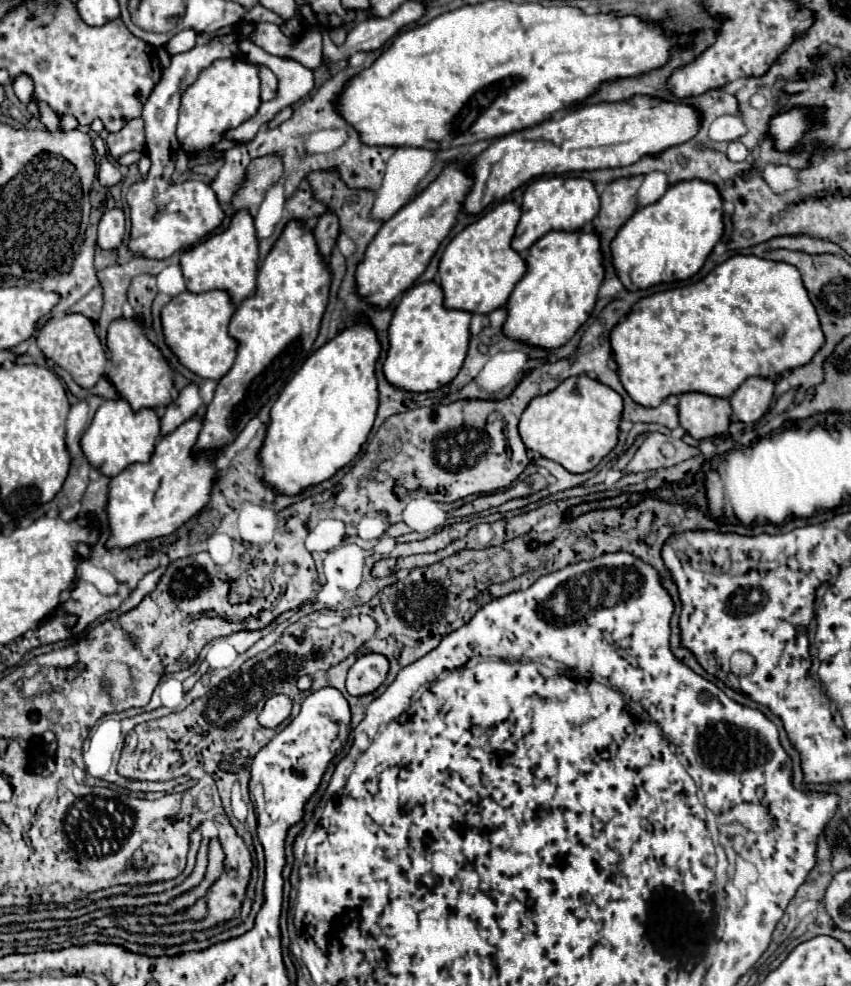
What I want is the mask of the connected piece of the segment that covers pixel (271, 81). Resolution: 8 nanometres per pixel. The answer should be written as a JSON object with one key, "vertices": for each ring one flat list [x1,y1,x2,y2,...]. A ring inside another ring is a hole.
{"vertices":[[259,67,259,79,261,79,261,99,271,101,277,93,277,77,269,67]]}

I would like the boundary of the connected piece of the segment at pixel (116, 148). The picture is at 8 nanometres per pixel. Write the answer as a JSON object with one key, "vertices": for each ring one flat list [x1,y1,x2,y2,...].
{"vertices":[[133,119,121,131,113,133,113,157,121,157,129,151,143,151,143,145,145,145,143,119]]}

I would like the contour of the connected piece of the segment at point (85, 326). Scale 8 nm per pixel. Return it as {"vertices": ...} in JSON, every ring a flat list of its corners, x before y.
{"vertices":[[71,313,57,321,45,323,37,335,37,347,43,351,47,359,65,369,73,377,73,381,85,389,91,389,105,375,107,369,105,351,101,347,99,337,95,335,95,323,85,315]]}

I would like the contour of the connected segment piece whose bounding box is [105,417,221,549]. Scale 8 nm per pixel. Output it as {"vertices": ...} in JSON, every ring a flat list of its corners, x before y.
{"vertices":[[193,417,185,421,155,445,151,461,133,463,109,481,105,505,109,517,109,537,105,541,107,549,127,549,143,541,171,535,207,505,213,485,215,457,221,453,211,451,193,457,191,449,199,431,199,419]]}

